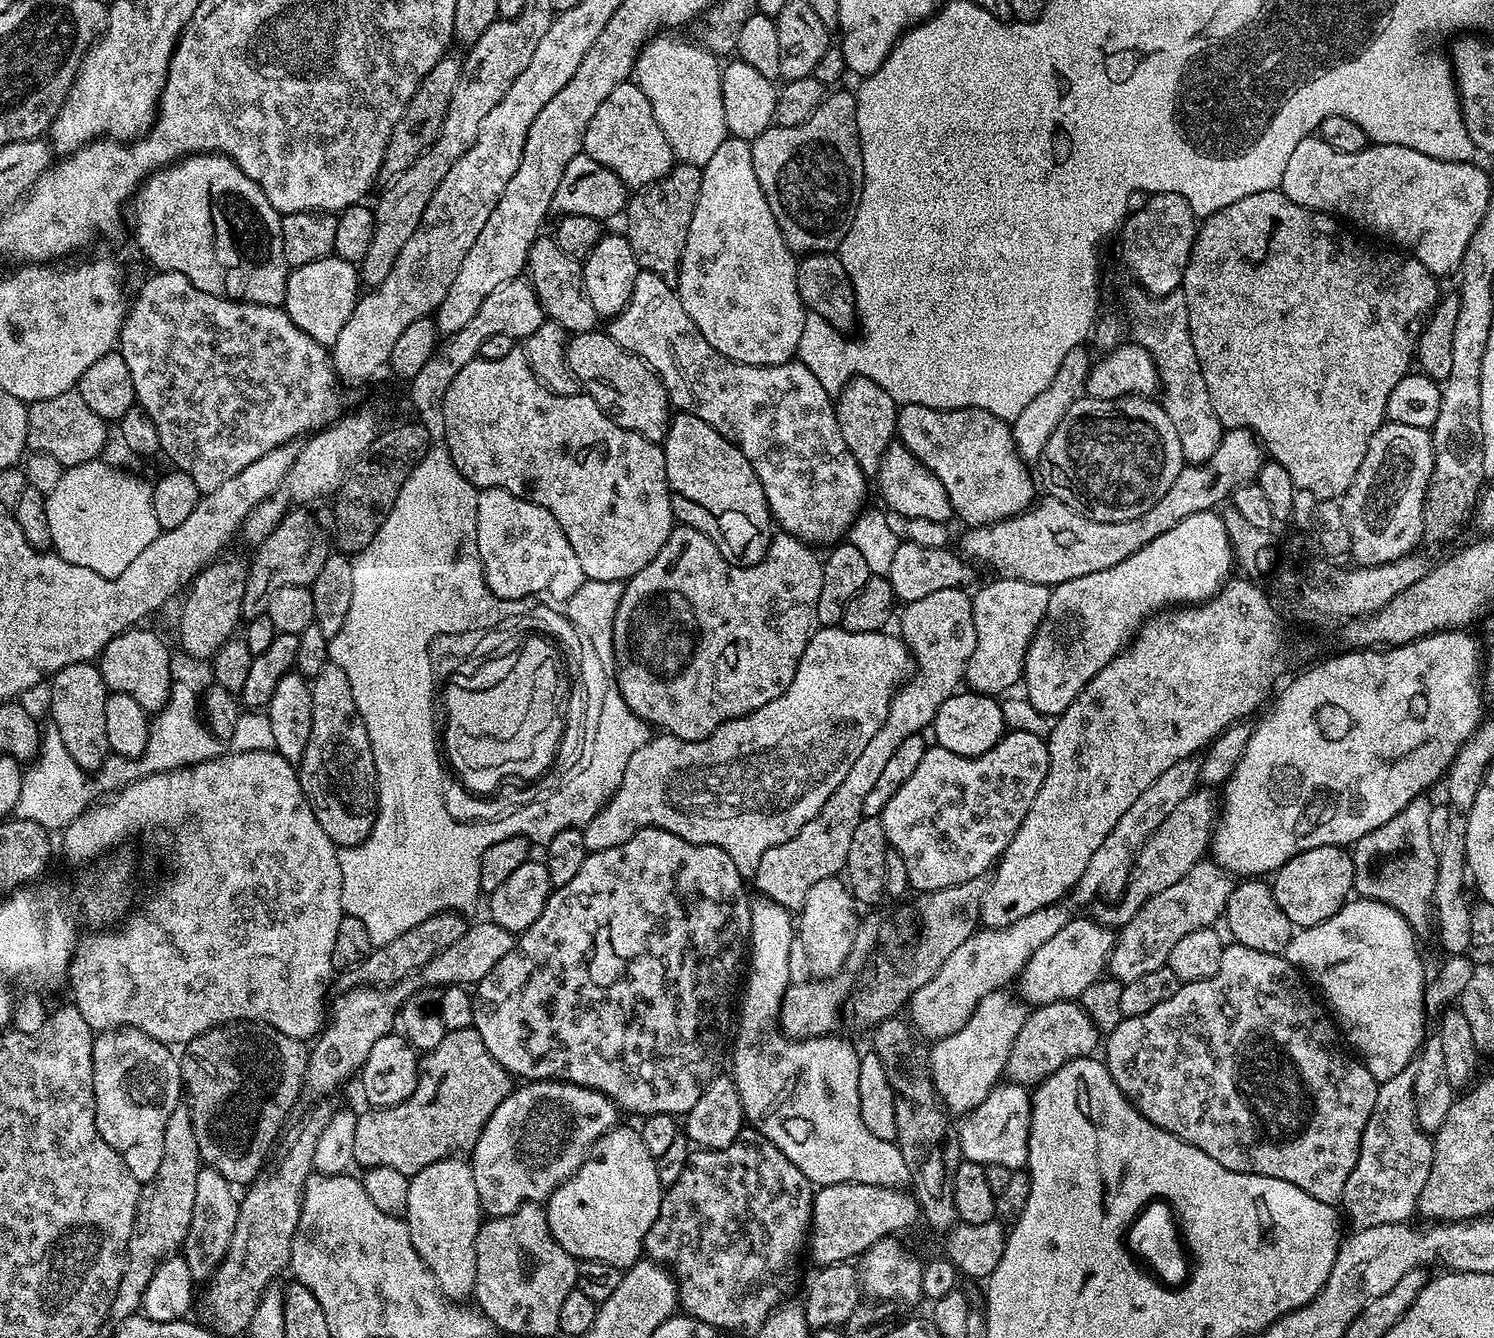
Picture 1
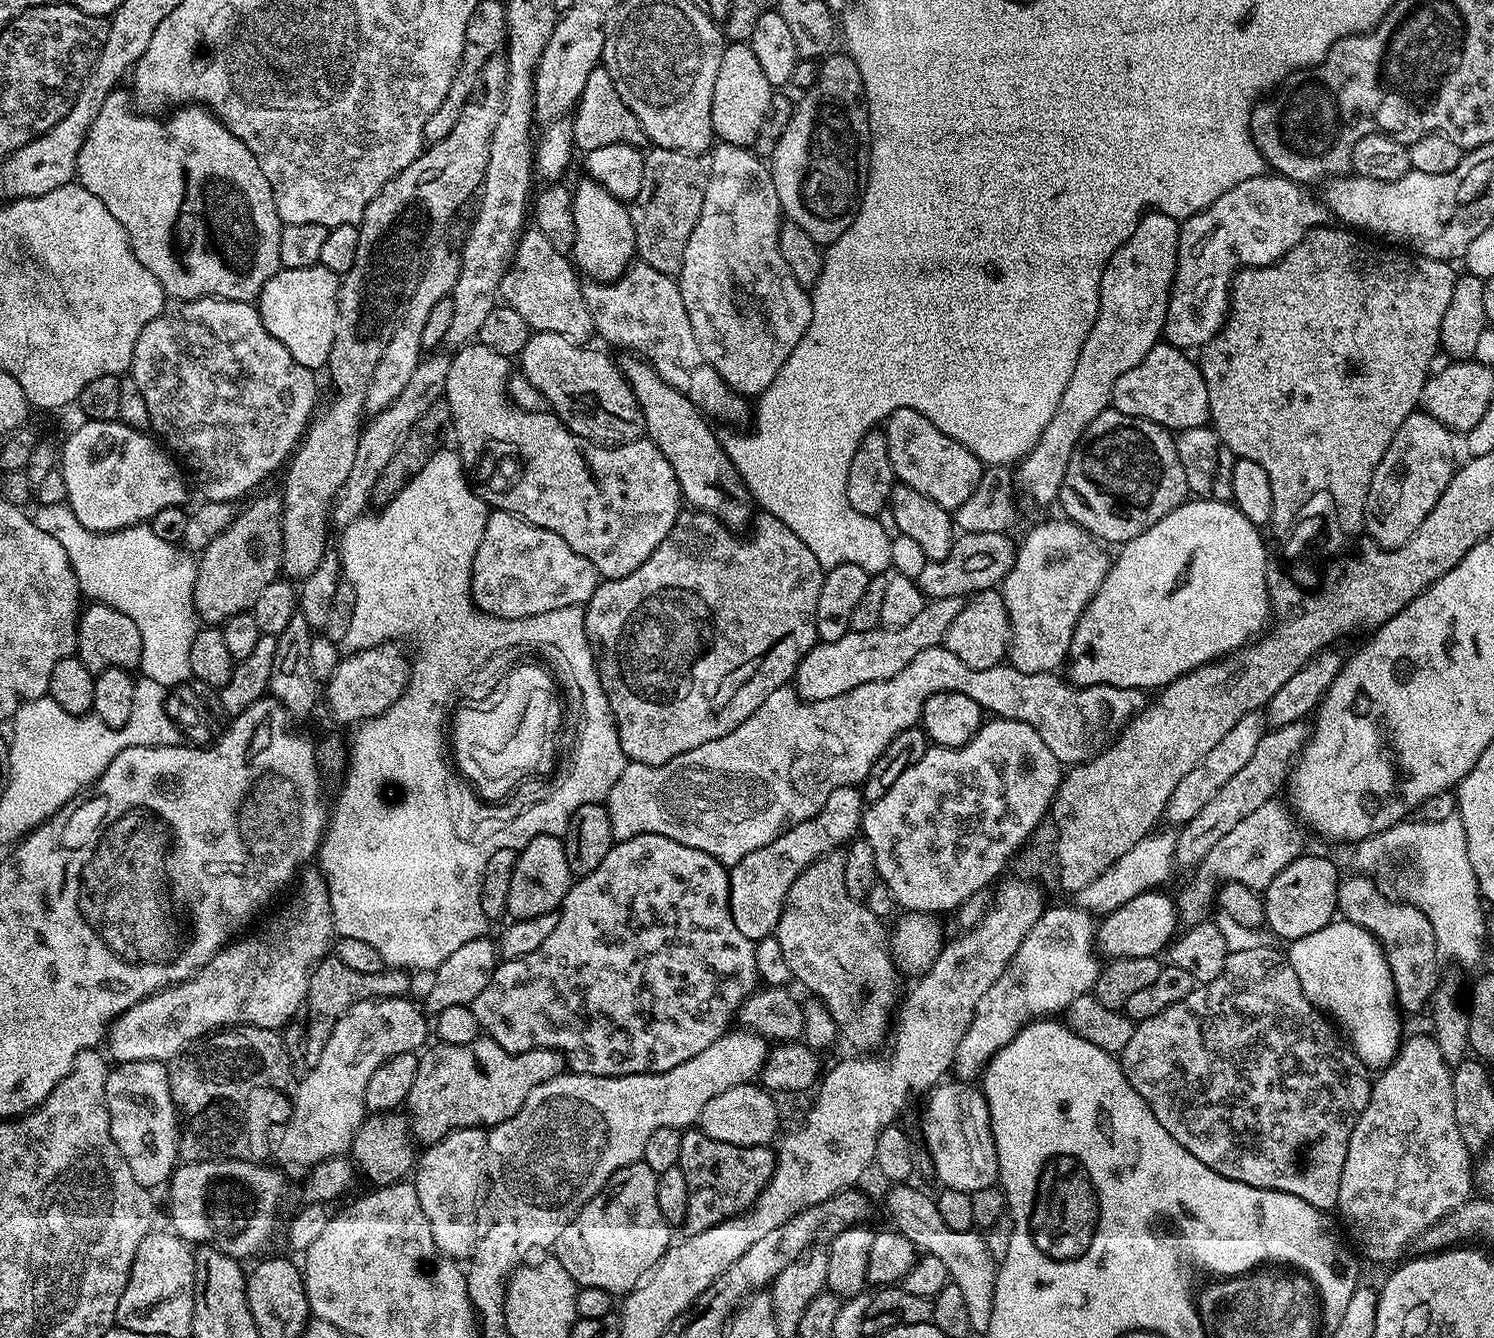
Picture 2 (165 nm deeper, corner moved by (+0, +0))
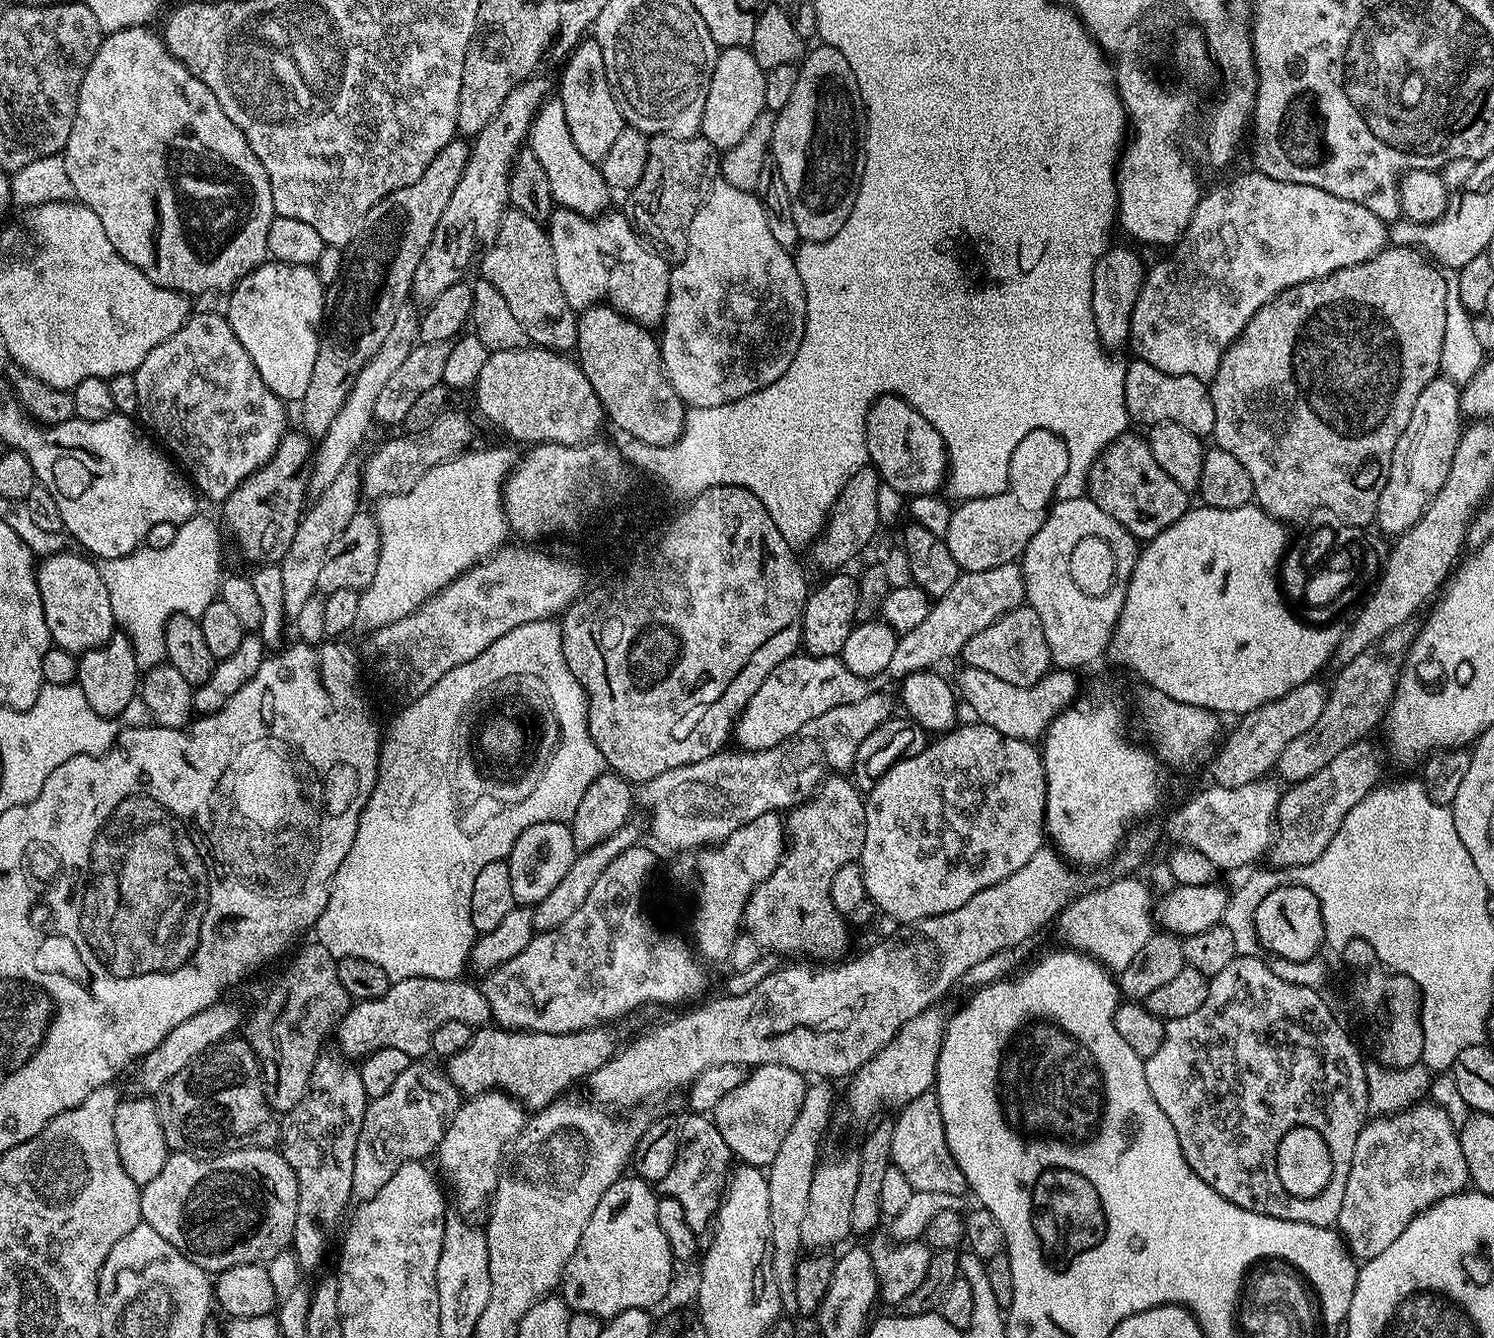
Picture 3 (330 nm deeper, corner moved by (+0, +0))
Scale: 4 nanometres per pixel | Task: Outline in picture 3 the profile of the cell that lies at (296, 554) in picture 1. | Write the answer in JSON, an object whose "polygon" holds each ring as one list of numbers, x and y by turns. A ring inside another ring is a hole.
{"polygon":[[454,138,434,162,426,166,418,182,386,194,386,198,364,215,340,279,326,288,326,327,320,337,318,358,314,358,310,386,306,386,306,394,298,401,305,433,322,434,330,430,330,422,334,422,338,410,342,410,342,402,346,402,346,394,350,394,362,366,366,366,366,362,378,354,382,342,386,342,394,318,405,307,404,299,409,299,414,270,418,270,418,262,422,262,422,254,426,254,426,246,430,246,430,238,434,238,438,218,442,218,450,194,454,194,454,186,458,186,458,178,462,178,462,170,466,170,469,151,467,139]]}

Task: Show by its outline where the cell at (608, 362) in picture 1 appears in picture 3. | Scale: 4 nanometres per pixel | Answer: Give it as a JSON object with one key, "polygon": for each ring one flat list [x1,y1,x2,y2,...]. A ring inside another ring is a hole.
{"polygon":[[525,346,514,350,489,352,482,374,474,385,476,408,496,428,501,428,512,440,523,446,538,444,586,444,603,424,606,424,604,408,600,405,594,386,586,378,579,363,559,351,539,346]]}

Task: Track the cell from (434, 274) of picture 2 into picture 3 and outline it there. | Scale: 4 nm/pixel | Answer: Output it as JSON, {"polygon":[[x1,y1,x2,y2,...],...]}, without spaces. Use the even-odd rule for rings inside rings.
{"polygon":[[537,74,530,80,522,80,514,90,510,90,510,94,506,94,506,102,502,102,502,110,498,110,498,114,494,114,494,118,490,118,490,122,486,122,484,129,471,141,466,170,462,170,462,178,458,178,458,186,454,186,454,194,450,194,450,202,446,202,442,218,438,218,434,238,430,238,430,246,426,246,426,254,422,254,418,270,414,270,410,296,420,306,432,304,434,298,450,290,450,286,461,283,467,277,464,275,472,259,474,264,498,234,502,218,510,208,508,183,512,177,512,165,525,147,536,112,550,96,548,84,542,77]]}

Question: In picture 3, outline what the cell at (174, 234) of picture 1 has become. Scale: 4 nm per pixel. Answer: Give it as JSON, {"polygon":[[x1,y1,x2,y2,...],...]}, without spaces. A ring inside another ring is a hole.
{"polygon":[[151,27,123,28,117,32,109,32,101,39,98,54,94,54,94,62,86,70,82,78,82,86,78,94,78,106,74,114,74,126,70,126,70,138,63,150,66,162,66,175,70,178,70,186,74,186,74,197,79,203,85,204,98,219,110,238,114,250,126,258,150,282,175,292,182,292,195,298,203,292,227,293,246,274,260,267,269,259,266,246,266,234,270,234,270,222,276,215,274,198,270,194,270,178,258,162,258,154,250,150,250,142,246,142,246,134,226,118,226,110,218,106,218,98,185,64,164,44,164,37,159,31,151,32]]}

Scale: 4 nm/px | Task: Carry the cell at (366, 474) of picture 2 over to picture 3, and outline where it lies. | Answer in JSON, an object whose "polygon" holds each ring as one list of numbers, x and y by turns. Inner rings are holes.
{"polygon":[[359,463,347,464,330,482,330,486,315,497,316,502,301,515,298,530,294,530,294,538,290,541,290,550,281,558,279,567,282,570,282,602,285,613,289,617,296,617,298,610,306,602,306,598,317,595,318,573,322,570,322,561,326,558,326,550,330,550,330,542,346,530,350,518,361,511,362,504,362,468]]}

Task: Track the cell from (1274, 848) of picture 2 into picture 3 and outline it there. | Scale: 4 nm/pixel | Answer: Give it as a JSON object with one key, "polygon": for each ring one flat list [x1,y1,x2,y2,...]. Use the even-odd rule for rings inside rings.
{"polygon":[[1365,738,1346,746,1346,750,1340,751,1327,766,1322,766,1318,774,1291,785,1281,795,1270,849,1271,863,1277,869,1293,870,1301,864,1314,862,1314,858,1330,846,1330,838,1334,838,1346,814,1350,814,1350,810,1354,810,1354,806,1381,783,1386,756,1382,748,1370,741]]}

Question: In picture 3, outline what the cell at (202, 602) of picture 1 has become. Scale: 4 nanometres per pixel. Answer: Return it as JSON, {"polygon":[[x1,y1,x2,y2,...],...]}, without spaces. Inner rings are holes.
{"polygon":[[289,430,284,433,284,437,282,438,282,442,278,446,278,450,274,450,274,454,270,458,270,462,266,462,262,465,259,470,257,470,254,474,250,474,250,478,246,478,238,487,231,492,225,500,222,501,222,508,224,508,224,520,223,523,226,525,228,523,228,528,232,531,232,536,236,539,236,544,240,547,240,552,242,555,245,556,248,560,253,560,253,565,256,566,263,566,265,564,274,564,279,565,281,558,284,557,286,554,286,550,290,550,290,541,294,538,294,530,298,530,298,526,300,525,300,518,302,513,305,511,306,502,304,504,304,495,309,495,310,489,308,487,308,478,310,475,310,465,313,463,314,460,314,444,308,440,309,437,305,435,303,431,297,430]]}

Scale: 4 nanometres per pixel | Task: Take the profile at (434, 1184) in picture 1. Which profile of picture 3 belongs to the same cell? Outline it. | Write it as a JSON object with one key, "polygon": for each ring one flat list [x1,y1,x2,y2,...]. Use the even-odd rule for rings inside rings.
{"polygon":[[483,1092,480,1096,467,1097,456,1109,454,1118,448,1123,438,1149,440,1168,448,1175,450,1183,460,1195,464,1208,476,1208,480,1199,496,1191,500,1159,509,1144,524,1129,526,1109,513,1096,504,1092]]}

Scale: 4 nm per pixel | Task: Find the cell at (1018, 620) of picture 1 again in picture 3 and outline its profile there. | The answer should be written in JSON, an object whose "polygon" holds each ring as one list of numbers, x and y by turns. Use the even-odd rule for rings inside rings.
{"polygon":[[1087,495,1078,498,1066,498,1065,500,1057,499,1052,507,1048,510,1047,518,1042,522,1038,534,1030,538,1022,557,1022,567,1024,569,1024,591,1026,593,1027,607,1033,608,1038,614,1038,619,1042,622,1042,634,1046,634,1046,646,1052,655,1052,663,1060,670,1081,670,1087,664,1092,664,1101,655,1105,655,1108,643,1112,641,1112,632,1116,628,1118,618,1122,614,1122,606,1126,602,1126,590,1132,577,1132,571,1136,565,1138,555,1138,541,1136,537,1131,536,1106,510,1102,510]]}

